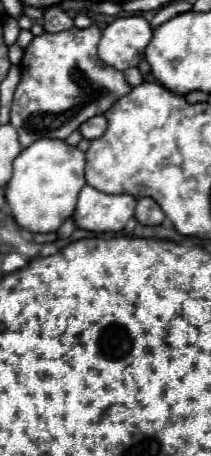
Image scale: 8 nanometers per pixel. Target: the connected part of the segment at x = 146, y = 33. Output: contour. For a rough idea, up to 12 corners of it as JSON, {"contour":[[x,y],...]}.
{"contour":[[143,16],[103,30],[99,58],[117,70],[139,66],[153,30]]}

